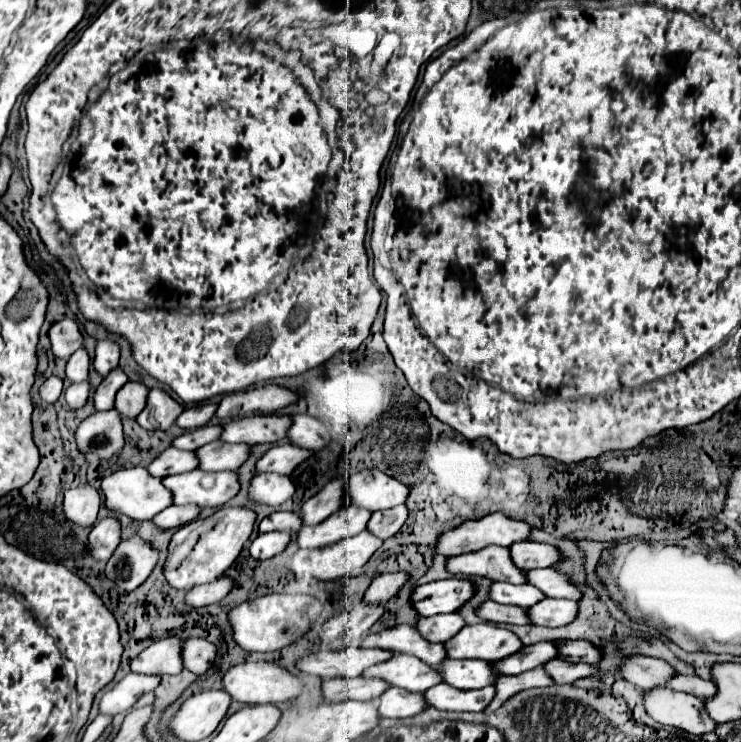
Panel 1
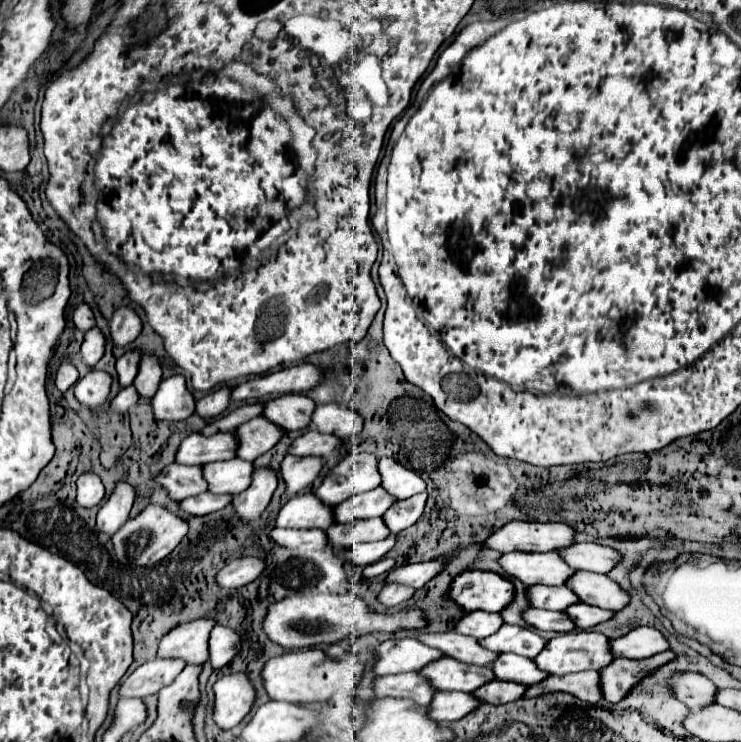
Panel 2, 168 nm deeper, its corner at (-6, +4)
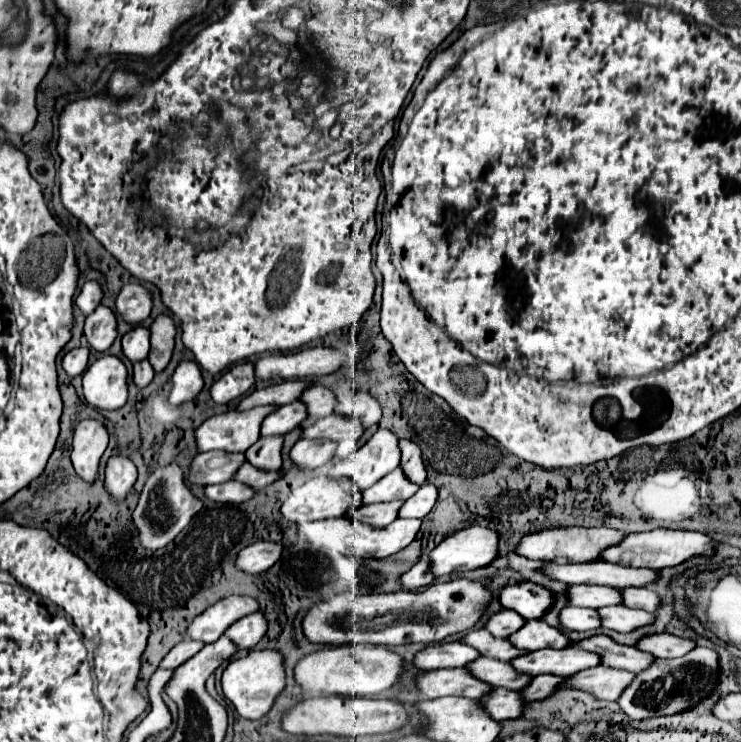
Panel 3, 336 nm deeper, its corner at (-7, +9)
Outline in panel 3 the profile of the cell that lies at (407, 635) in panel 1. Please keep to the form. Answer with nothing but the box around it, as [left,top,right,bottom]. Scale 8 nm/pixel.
[462,629,528,661]

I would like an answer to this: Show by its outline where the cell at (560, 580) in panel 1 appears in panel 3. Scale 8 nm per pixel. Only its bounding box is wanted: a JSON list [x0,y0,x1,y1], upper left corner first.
[624,587,662,613]

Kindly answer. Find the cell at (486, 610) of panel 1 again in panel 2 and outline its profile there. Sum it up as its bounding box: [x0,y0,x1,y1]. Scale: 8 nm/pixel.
[521,608,575,632]

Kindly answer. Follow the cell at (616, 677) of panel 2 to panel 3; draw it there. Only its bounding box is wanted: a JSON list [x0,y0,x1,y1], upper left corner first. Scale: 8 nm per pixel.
[618,647,720,721]

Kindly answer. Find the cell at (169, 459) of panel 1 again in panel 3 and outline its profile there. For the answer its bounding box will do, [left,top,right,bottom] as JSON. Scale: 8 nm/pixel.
[196,405,276,453]

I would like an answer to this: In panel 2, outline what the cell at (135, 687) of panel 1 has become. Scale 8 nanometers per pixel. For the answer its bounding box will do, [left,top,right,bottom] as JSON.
[119,660,183,698]

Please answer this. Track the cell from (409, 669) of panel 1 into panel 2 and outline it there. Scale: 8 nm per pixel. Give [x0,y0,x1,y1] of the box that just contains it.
[417,658,493,692]

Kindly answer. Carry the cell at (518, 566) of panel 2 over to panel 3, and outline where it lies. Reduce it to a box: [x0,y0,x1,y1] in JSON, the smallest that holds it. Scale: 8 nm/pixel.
[544,561,660,589]

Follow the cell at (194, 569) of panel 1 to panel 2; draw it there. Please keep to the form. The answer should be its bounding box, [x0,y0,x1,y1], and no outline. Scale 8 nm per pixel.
[231,468,277,524]

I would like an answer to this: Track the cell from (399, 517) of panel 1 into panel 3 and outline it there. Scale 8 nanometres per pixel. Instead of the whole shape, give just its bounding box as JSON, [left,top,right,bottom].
[400,483,438,519]

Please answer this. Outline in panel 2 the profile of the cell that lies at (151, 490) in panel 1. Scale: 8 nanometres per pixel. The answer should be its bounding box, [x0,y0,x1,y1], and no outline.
[157,464,207,502]

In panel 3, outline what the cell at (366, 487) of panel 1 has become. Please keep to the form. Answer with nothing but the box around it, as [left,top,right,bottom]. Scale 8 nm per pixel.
[400,439,426,485]

